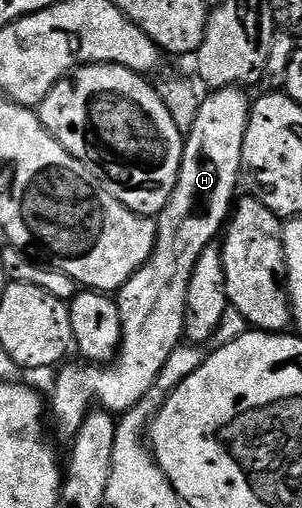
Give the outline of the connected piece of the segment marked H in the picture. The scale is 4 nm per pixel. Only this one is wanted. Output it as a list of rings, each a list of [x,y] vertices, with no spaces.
[[[242,87],[216,89],[201,98],[195,123],[192,124],[190,133],[184,137],[178,182],[172,191],[170,202],[156,218],[158,242],[154,244],[154,253],[116,293],[122,320],[122,343],[116,360],[109,367],[90,363],[85,366],[87,369],[77,369],[76,366],[67,364],[57,370],[59,373],[54,381],[54,390],[50,397],[48,393],[48,417],[49,420],[50,417],[54,420],[54,429],[60,436],[66,439],[76,436],[80,431],[80,423],[86,418],[86,414],[91,412],[90,400],[99,401],[102,404],[99,406],[111,415],[121,415],[136,407],[136,403],[140,403],[140,399],[144,399],[144,395],[148,395],[148,391],[156,383],[160,367],[168,363],[168,355],[172,355],[174,348],[183,344],[186,331],[186,296],[196,259],[200,259],[200,255],[219,240],[236,204],[234,192],[238,189],[238,176],[241,178],[244,173],[244,135],[248,131],[252,104],[251,98],[246,98],[246,93],[247,90]]]

